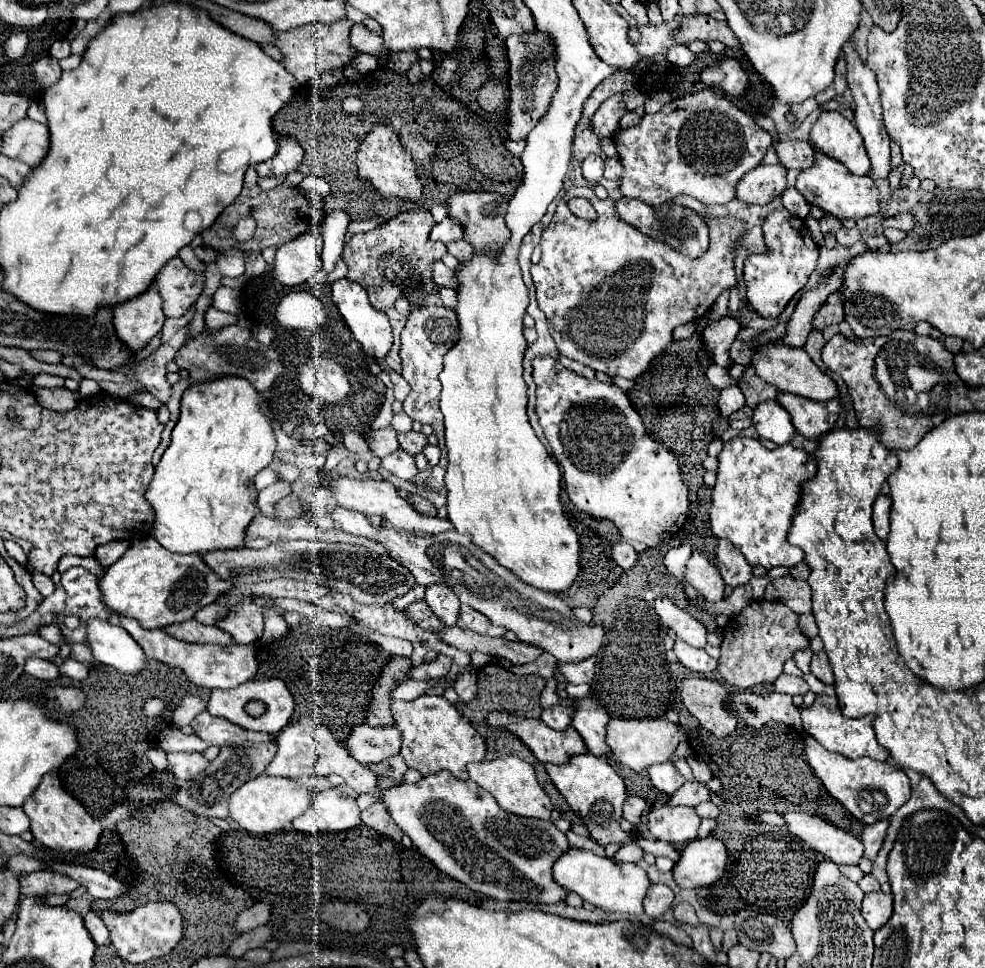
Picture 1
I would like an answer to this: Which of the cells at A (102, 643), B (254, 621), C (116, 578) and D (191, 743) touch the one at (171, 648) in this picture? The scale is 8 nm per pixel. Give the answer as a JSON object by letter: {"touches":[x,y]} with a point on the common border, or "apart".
{"A":{"touches":[132,638]},"B":{"touches":[243,644]},"C":{"touches":[140,623]},"D":"apart"}

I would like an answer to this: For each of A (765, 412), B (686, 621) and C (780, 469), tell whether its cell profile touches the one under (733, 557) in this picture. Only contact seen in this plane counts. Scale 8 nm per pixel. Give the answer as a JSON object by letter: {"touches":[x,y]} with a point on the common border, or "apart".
{"A":"apart","B":"apart","C":{"touches":[737,549]}}

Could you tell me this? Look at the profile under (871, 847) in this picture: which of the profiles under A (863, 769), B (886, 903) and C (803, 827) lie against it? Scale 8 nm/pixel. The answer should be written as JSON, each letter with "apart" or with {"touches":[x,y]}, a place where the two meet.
{"A":{"touches":[877,820]},"B":"apart","C":{"touches":[862,846]}}

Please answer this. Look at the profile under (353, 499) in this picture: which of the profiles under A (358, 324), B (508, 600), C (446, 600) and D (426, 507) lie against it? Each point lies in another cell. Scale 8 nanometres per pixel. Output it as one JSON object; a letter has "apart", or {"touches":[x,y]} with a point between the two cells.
{"A":"apart","B":{"touches":[354,509]},"C":"apart","D":{"touches":[420,512]}}

